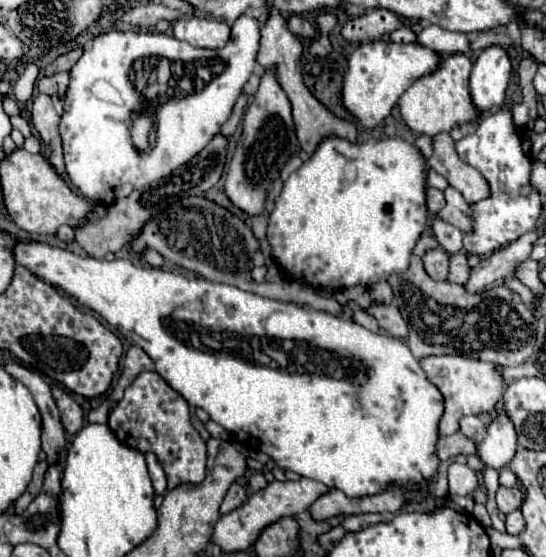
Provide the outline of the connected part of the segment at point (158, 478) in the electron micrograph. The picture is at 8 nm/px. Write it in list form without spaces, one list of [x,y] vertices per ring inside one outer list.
[[[146,454],[146,462],[148,462],[148,472],[152,478],[154,492],[164,494],[166,492],[166,474],[162,470],[162,464],[158,462],[158,458],[154,458],[154,454]]]

